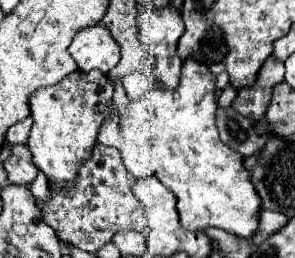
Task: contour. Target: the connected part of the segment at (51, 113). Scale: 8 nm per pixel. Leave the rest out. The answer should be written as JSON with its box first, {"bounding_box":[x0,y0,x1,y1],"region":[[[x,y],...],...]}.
{"bounding_box":[28,71,114,181],"region":[[[74,71],[58,85],[42,87],[32,93],[28,103],[34,123],[28,137],[28,147],[32,151],[34,165],[44,171],[48,179],[74,181],[74,175],[78,175],[78,163],[88,159],[92,147],[96,145],[96,135],[108,113],[112,93],[114,87],[110,79],[106,79],[100,71]]]}

